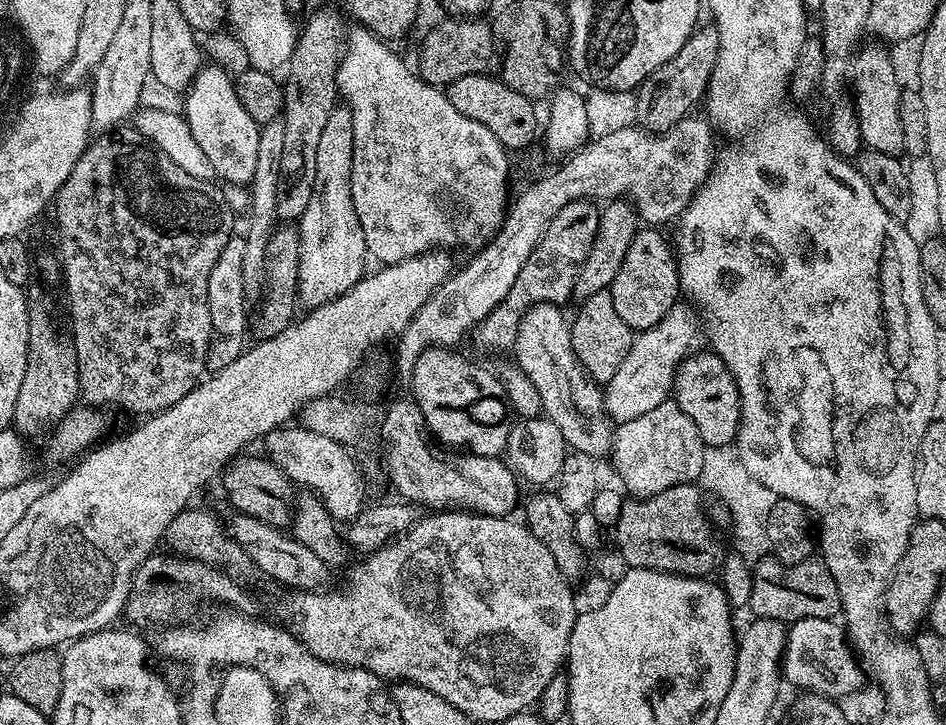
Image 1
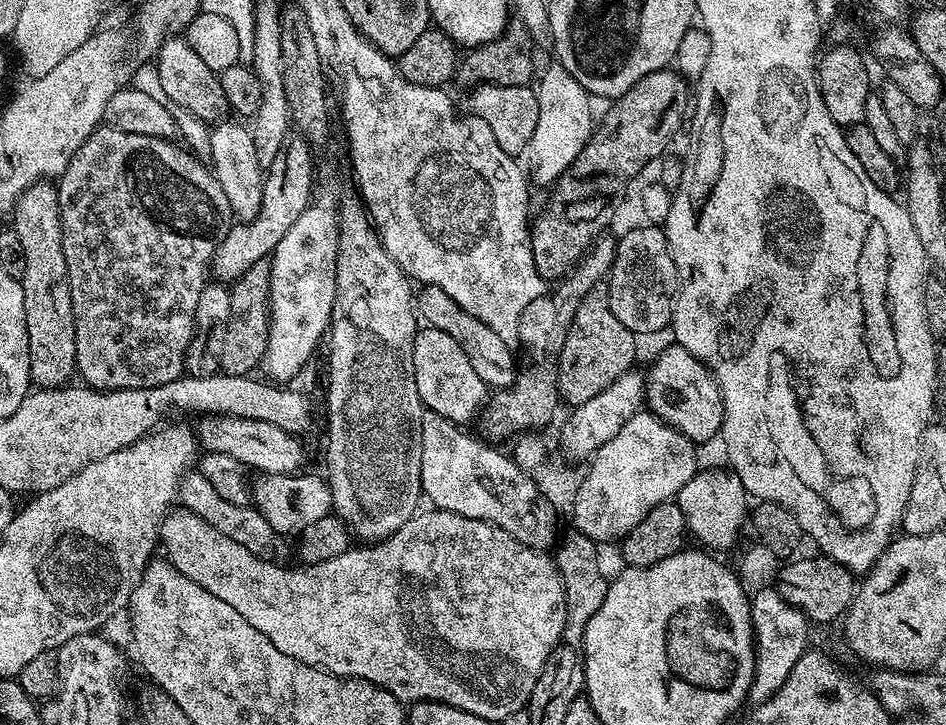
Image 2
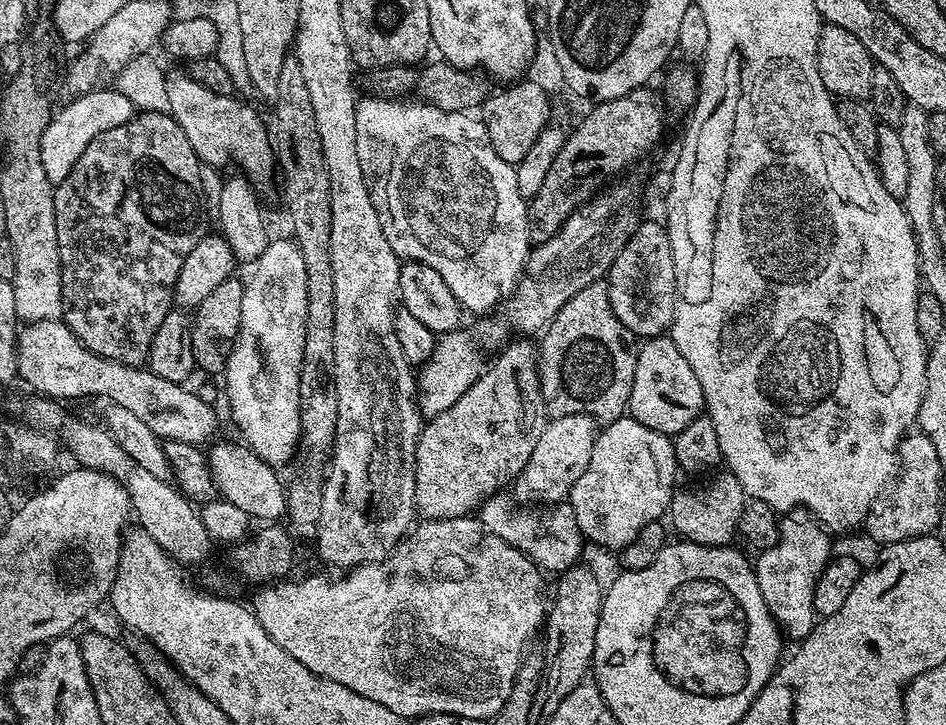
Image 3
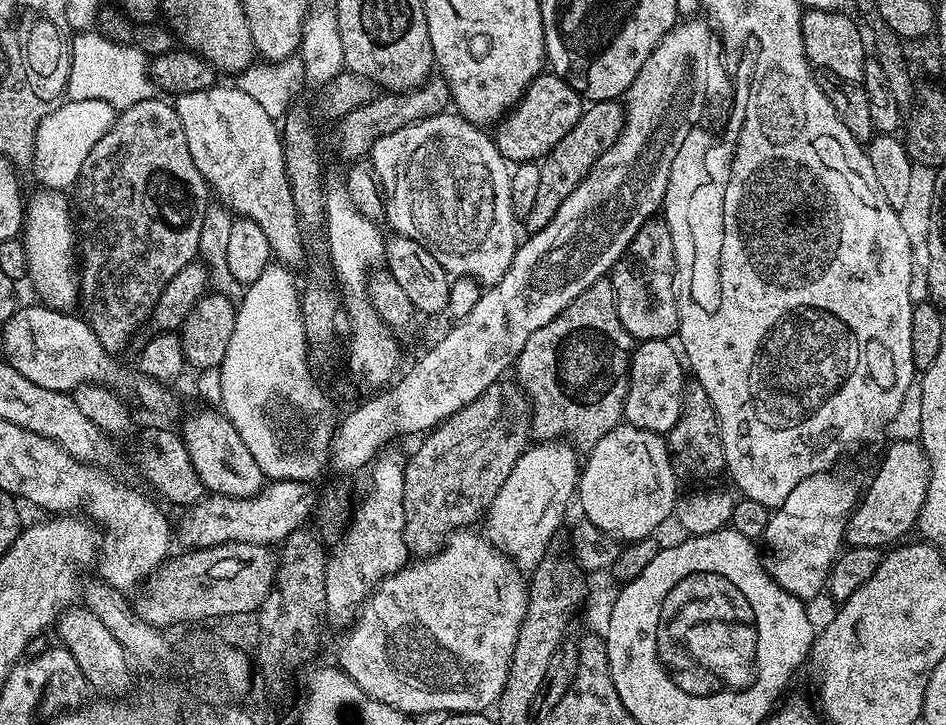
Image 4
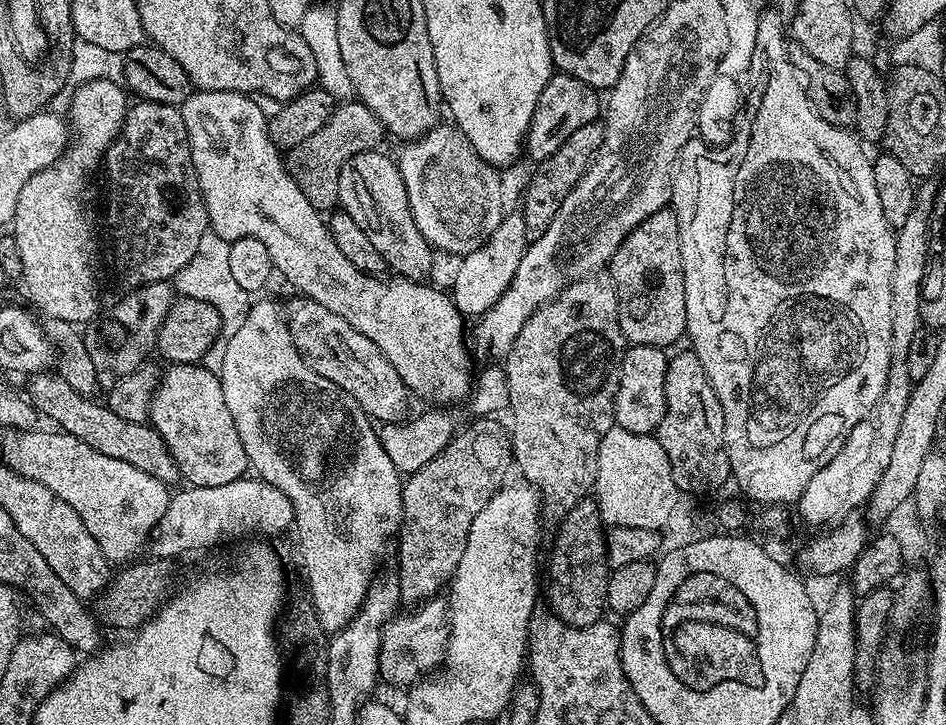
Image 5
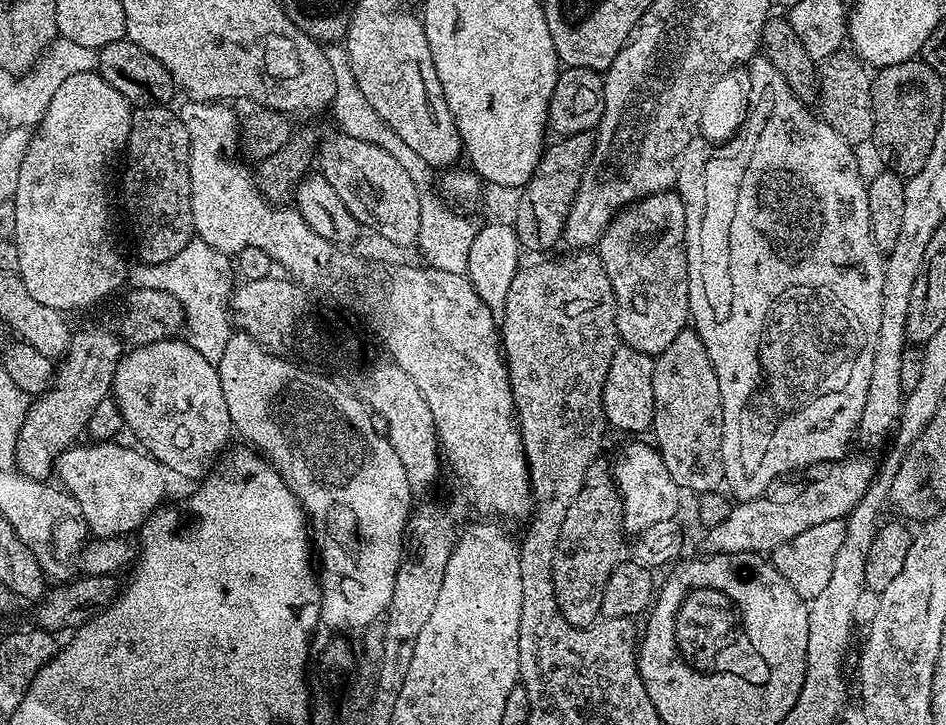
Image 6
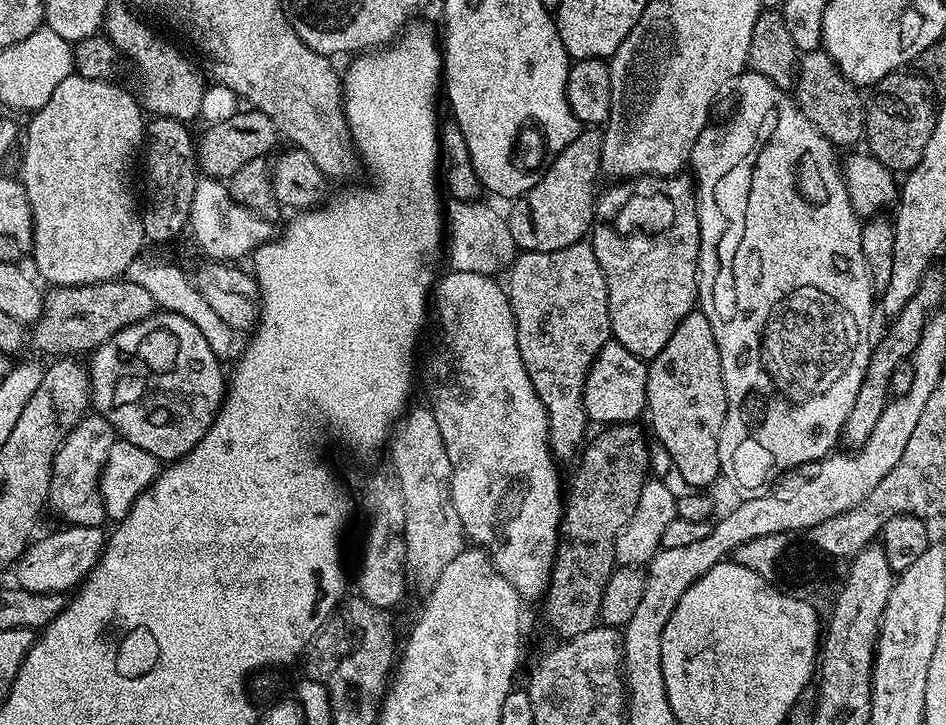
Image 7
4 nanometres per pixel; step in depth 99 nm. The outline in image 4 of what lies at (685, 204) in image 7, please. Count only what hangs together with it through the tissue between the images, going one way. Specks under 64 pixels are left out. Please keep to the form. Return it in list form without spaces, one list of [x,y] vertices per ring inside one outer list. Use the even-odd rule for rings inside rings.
[[[653,218],[643,224],[638,234],[630,242],[630,246],[620,256],[610,273],[612,289],[616,295],[616,309],[622,326],[632,335],[633,341],[668,340],[677,335],[680,327],[680,305],[678,303],[678,277],[676,259],[674,258],[674,242],[670,226],[662,218]]]

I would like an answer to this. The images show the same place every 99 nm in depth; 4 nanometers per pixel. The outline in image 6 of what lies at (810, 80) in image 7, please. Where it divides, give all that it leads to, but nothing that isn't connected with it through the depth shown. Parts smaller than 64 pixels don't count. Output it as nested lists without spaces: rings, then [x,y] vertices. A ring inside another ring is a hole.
[[[851,50],[826,57],[818,68],[818,112],[834,131],[853,146],[868,144],[874,130],[872,77],[863,60]]]

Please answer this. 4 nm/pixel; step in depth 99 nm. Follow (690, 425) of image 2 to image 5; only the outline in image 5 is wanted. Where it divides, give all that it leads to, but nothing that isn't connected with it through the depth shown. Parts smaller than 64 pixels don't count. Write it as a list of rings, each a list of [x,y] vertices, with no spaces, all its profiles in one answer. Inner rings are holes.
[[[652,344],[625,347],[612,411],[615,427],[630,430],[634,434],[655,433],[666,414],[666,370],[669,357],[664,354],[664,348],[655,348]]]

